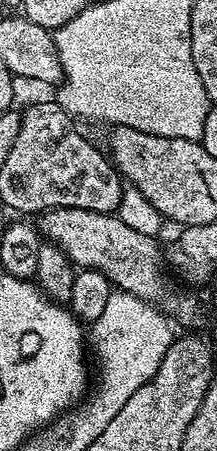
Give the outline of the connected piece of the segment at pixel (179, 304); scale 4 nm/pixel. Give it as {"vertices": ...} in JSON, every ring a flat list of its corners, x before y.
{"vertices":[[48,209,40,214,39,221,41,237,48,244,59,246,77,269,94,269,107,275,116,288,156,305,178,326,189,325,196,319,197,301,191,294,177,293,169,297,169,281,165,278,167,261,157,237,127,227,119,215,86,209]]}

